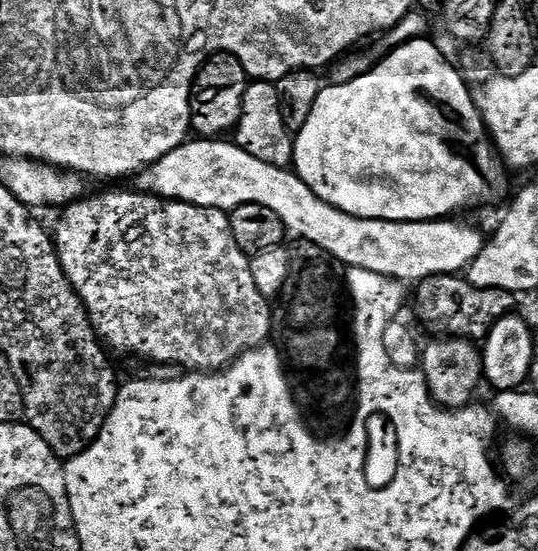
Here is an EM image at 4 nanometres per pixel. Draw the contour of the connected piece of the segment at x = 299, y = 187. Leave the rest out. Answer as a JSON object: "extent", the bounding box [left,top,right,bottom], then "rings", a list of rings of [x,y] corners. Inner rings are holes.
{"extent":[135,137,486,284],"rings":[[[203,137],[187,140],[182,146],[175,148],[175,152],[167,152],[167,156],[146,166],[140,174],[136,175],[135,186],[141,193],[154,194],[156,198],[170,198],[176,202],[186,202],[226,212],[232,212],[241,205],[262,205],[263,208],[269,208],[279,216],[279,220],[290,235],[298,234],[296,237],[300,241],[319,244],[319,248],[326,250],[342,267],[379,272],[383,276],[396,278],[397,281],[406,284],[416,284],[425,278],[440,274],[460,275],[473,263],[475,256],[479,256],[479,252],[486,243],[486,239],[481,238],[479,231],[453,222],[457,220],[388,222],[387,220],[356,218],[339,212],[331,204],[319,200],[319,196],[315,196],[292,169],[275,168],[271,164],[263,164],[263,160],[255,160],[255,156],[243,152],[243,148],[239,148],[233,140],[214,140]]]}

